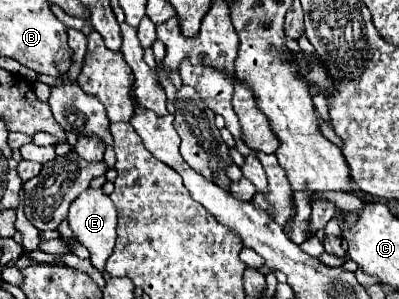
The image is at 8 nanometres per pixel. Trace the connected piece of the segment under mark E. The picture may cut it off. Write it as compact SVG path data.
M95 188L81 192L71 202L69 226L75 234L75 238L89 250L93 266L103 272L103 268L105 268L103 264L109 258L109 254L113 252L113 246L115 246L115 240L117 240L117 210L115 210L113 202L109 200L109 196L105 196L101 190L95 190Z

